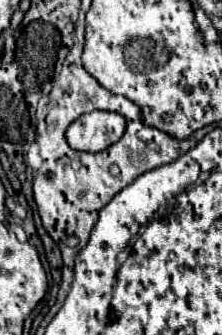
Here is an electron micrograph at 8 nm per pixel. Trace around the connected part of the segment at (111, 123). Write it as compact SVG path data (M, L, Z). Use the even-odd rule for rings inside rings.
M93 110L79 116L67 130L67 142L73 150L101 152L115 144L125 132L125 118L117 112Z

